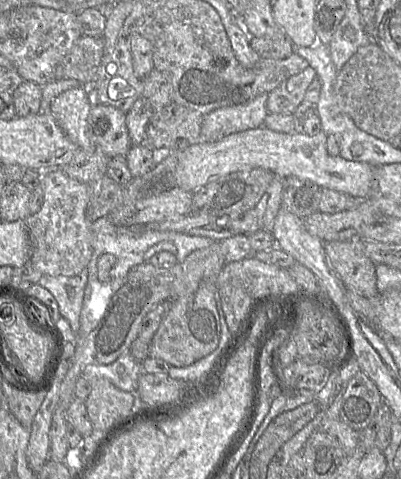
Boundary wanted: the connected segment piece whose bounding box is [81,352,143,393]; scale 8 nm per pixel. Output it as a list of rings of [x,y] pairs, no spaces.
[[[127,352],[111,364],[86,366],[81,376],[87,381],[107,379],[125,392],[137,393],[138,381],[142,373],[141,364],[130,352]]]

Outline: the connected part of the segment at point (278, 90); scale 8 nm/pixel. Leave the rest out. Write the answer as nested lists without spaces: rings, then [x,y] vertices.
[[[308,66],[302,72],[284,80],[268,94],[267,111],[269,113],[293,115],[316,76],[315,70]]]

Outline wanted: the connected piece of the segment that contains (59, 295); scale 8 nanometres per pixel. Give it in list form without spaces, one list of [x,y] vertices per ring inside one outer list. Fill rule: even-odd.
[[[86,268],[76,276],[43,275],[38,281],[40,286],[46,288],[54,296],[61,316],[69,322],[75,334],[78,334],[80,329],[80,313],[87,281]]]

